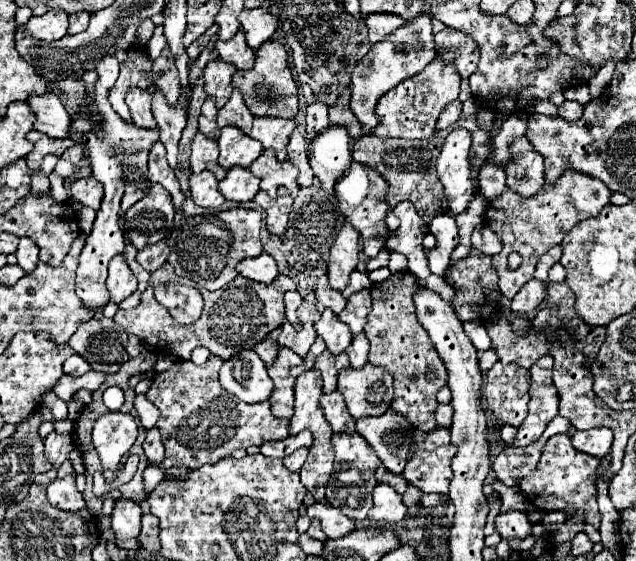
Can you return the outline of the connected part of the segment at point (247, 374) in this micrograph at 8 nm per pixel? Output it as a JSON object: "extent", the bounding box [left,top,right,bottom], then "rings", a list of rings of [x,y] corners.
{"extent":[220,351,272,403],"rings":[[[242,351],[224,361],[220,369],[220,385],[246,403],[268,401],[272,395],[272,379],[254,351]]]}

